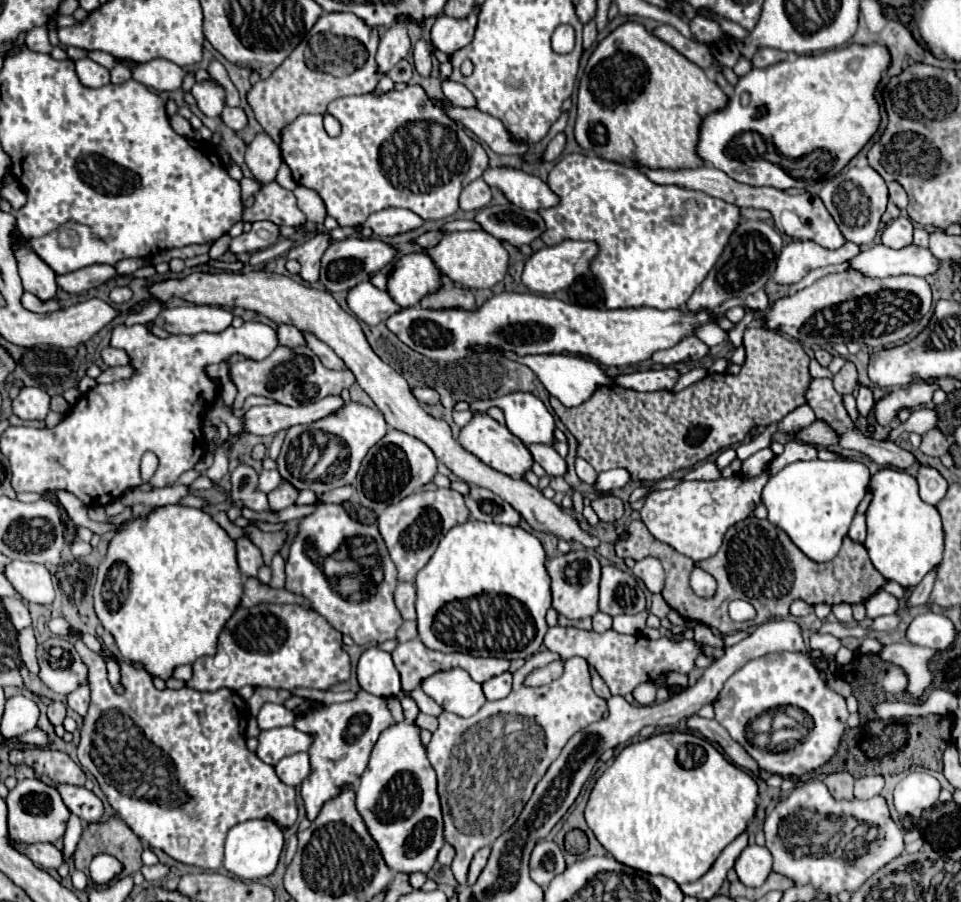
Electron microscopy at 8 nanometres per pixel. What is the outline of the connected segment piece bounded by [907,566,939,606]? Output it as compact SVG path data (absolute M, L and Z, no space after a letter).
M935 566L909 594L907 598L907 606L923 606L927 600L929 600L929 594L933 590L933 584L935 584L935 576L937 576L937 570L939 566Z

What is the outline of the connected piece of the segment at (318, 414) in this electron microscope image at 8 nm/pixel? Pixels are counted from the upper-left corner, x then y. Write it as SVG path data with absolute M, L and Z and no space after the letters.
M328 396L321 402L305 404L305 406L285 406L285 404L271 404L271 406L253 406L245 412L245 430L259 436L273 436L279 430L287 430L297 424L311 424L319 418L335 414L345 400L339 396Z

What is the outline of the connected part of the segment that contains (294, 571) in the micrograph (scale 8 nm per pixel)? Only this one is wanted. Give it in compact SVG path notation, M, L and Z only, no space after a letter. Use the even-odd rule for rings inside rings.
M319 502L317 510L313 514L309 514L307 518L303 518L303 522L299 526L299 534L297 534L295 542L291 544L291 554L285 564L285 572L287 572L285 588L293 590L295 594L305 596L305 600L313 606L313 610L317 610L321 616L325 616L335 630L351 636L355 640L355 644L379 646L381 642L395 638L395 632L403 622L403 618L401 618L401 614L397 614L397 606L393 602L393 590L397 586L397 570L389 558L389 552L387 552L383 538L375 524L363 526L363 524L351 520L347 516L347 512L343 510L343 506ZM355 536L373 538L375 550L379 556L379 564L383 570L383 582L373 582L371 584L373 588L365 582L365 584L361 584L363 586L361 592L355 592L355 594L343 598L327 580L327 576L323 572L323 560L327 556L335 554L337 548L341 548L349 538L355 538Z

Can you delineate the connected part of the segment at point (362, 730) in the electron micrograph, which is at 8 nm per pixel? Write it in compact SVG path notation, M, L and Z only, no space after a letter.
M363 690L351 702L329 704L317 712L307 712L307 714L297 716L295 726L299 730L305 730L315 736L315 740L309 748L311 774L301 784L301 796L305 800L309 820L317 818L317 810L321 810L321 802L325 802L325 798L333 798L333 794L337 794L337 786L341 786L341 782L355 784L359 780L359 776L367 768L369 754L371 754L379 734L391 724L395 724L395 720L391 716L385 700L379 696L373 696L369 692L363 692Z

